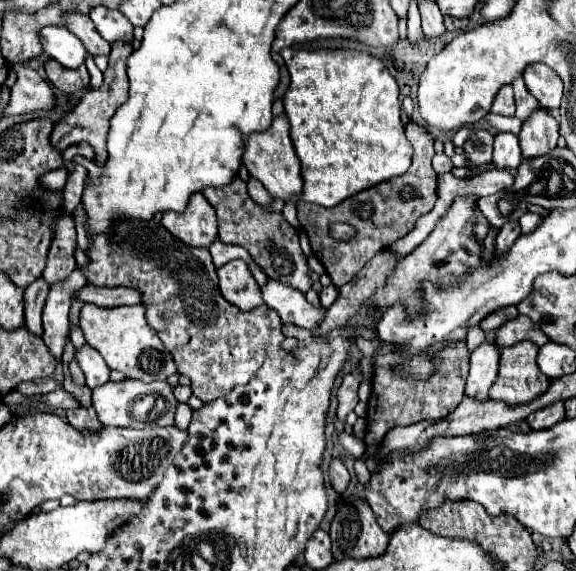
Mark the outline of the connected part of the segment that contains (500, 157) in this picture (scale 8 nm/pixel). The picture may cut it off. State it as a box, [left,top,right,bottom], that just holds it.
[493,134,521,170]

